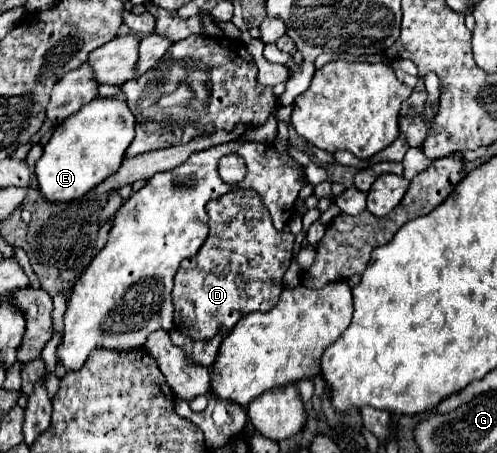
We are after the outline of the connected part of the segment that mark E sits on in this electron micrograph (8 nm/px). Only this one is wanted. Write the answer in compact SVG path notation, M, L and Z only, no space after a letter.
M96 97L70 119L62 121L36 163L40 193L50 203L70 203L118 171L124 151L134 139L134 115L124 99Z

